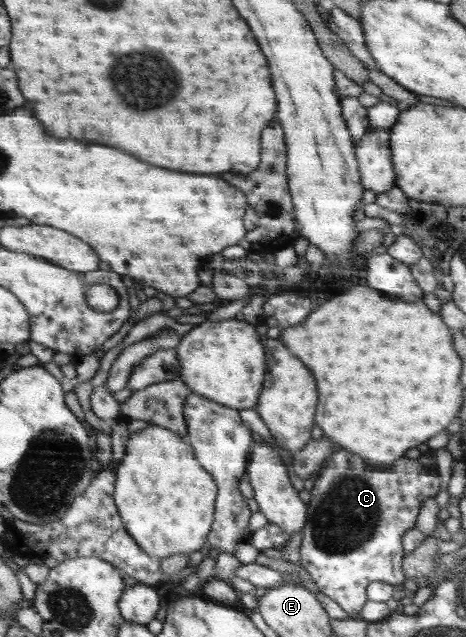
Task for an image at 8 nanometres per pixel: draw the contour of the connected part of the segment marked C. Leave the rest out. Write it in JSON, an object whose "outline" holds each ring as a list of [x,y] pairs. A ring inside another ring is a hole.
{"outline":[[[339,451],[331,459],[325,459],[309,493],[311,498],[307,505],[307,521],[299,548],[300,565],[317,585],[317,592],[336,601],[350,617],[361,614],[368,600],[366,587],[372,581],[389,583],[399,592],[405,581],[403,534],[415,527],[421,505],[437,493],[439,475],[423,469],[418,459],[403,457],[391,466],[373,466],[367,465],[359,455],[353,455],[351,451]]]}

